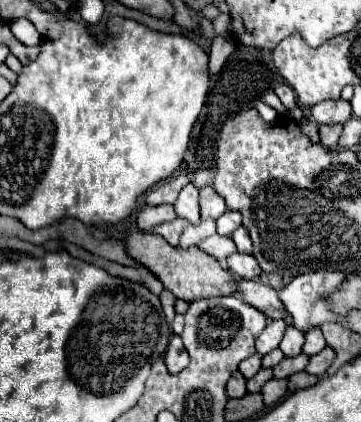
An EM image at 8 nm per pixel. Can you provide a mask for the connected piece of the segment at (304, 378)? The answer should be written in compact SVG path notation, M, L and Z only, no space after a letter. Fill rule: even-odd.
M296 372L292 378L288 378L288 388L290 392L296 392L298 388L308 388L318 382L318 376L312 376L308 372Z

